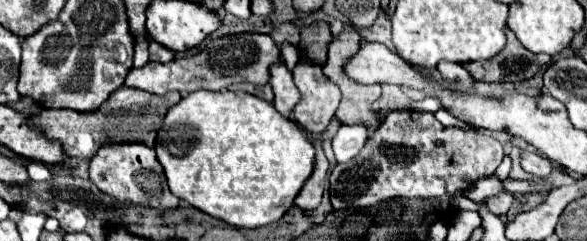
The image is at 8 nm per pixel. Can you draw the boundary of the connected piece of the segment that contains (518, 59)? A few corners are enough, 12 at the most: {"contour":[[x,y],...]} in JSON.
{"contour":[[507,28],[495,58],[465,62],[481,82],[519,82],[541,64]]}

